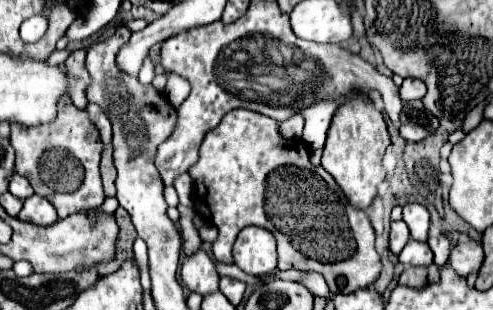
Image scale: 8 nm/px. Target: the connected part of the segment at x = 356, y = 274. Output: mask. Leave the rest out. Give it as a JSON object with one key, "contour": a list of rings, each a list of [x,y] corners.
{"contour":[[[242,108],[230,110],[230,112],[222,118],[222,122],[220,122],[214,130],[210,130],[210,132],[206,134],[206,138],[204,138],[204,142],[202,142],[202,146],[200,146],[200,158],[198,158],[198,162],[188,170],[188,174],[190,174],[192,180],[194,180],[194,208],[196,208],[196,212],[198,212],[204,220],[212,222],[212,224],[218,228],[218,240],[212,244],[212,252],[214,252],[214,258],[216,258],[218,262],[232,264],[232,244],[234,244],[238,232],[240,232],[242,228],[246,228],[246,226],[260,226],[260,228],[270,230],[270,232],[274,234],[276,242],[278,242],[278,270],[296,268],[296,270],[306,270],[306,272],[310,272],[310,270],[312,270],[312,272],[318,272],[318,274],[322,274],[322,276],[326,278],[326,284],[330,286],[330,290],[332,290],[334,294],[338,294],[338,292],[350,294],[350,292],[354,292],[354,290],[358,290],[358,288],[366,288],[366,286],[374,284],[374,280],[378,278],[378,274],[380,274],[380,270],[382,270],[382,264],[380,264],[378,252],[376,252],[376,248],[374,248],[374,228],[372,228],[372,224],[370,224],[366,212],[360,210],[360,208],[356,208],[356,206],[352,206],[352,204],[348,202],[348,198],[342,194],[342,188],[332,180],[332,176],[330,176],[322,166],[312,166],[310,156],[308,156],[308,146],[306,146],[306,142],[282,138],[282,134],[280,134],[280,122],[278,122],[278,120],[272,120],[272,118],[268,118],[268,116],[264,116],[264,114],[258,114],[258,112],[252,112],[252,110],[242,110]]]}

